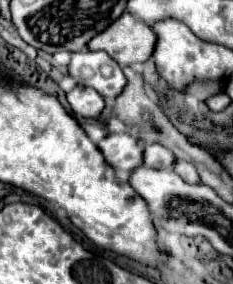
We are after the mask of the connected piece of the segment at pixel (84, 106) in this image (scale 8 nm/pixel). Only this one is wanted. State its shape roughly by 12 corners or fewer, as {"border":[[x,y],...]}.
{"border":[[76,86],[66,94],[72,112],[98,118],[104,98]]}

